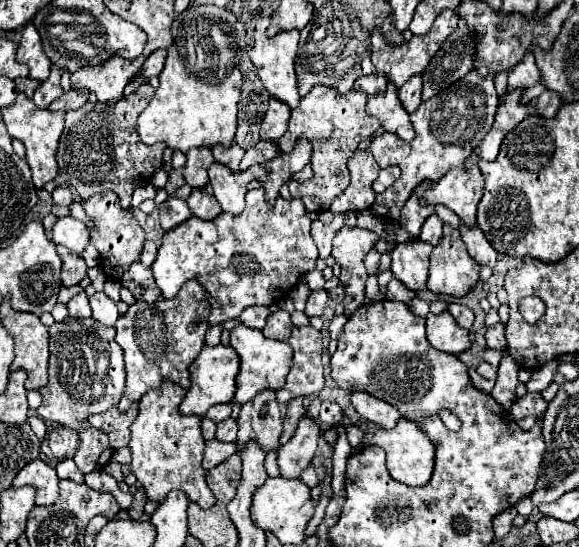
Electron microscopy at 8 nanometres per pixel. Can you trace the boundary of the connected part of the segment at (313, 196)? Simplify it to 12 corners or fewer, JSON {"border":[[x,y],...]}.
{"border":[[316,85],[278,139],[312,143],[314,177],[288,183],[306,211],[330,209],[348,157],[380,129],[368,95]]}

